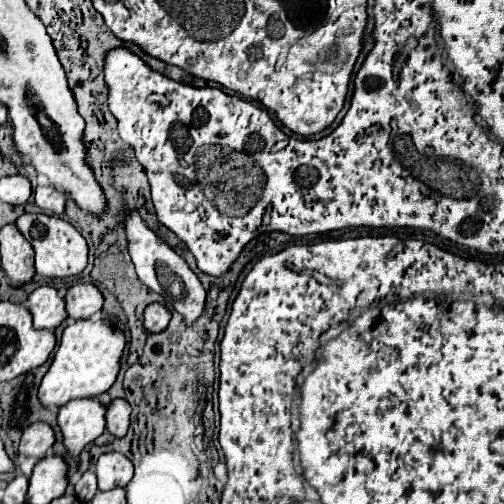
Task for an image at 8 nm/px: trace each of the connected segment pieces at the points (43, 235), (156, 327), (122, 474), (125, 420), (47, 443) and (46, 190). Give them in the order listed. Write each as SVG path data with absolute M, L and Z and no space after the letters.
M23 214L17 218L15 224L35 250L35 270L39 276L67 278L67 276L81 274L85 270L87 242L67 220L61 220L61 218L55 218L49 214Z
M153 302L149 308L145 308L145 330L147 332L161 332L167 328L171 320L171 312L165 304Z
M107 452L99 456L95 464L95 474L99 490L123 488L133 476L133 464L127 456L119 452Z
M115 398L109 406L107 406L107 430L113 436L125 436L127 428L129 428L129 414L131 414L131 406L127 400L123 398Z
M37 422L37 424L29 426L23 432L21 442L19 442L19 454L33 456L33 458L41 460L41 458L47 456L53 442L55 442L53 428L49 424L45 424L45 422Z
M37 186L35 188L35 204L49 214L61 216L65 210L65 196L61 196L59 190L53 186Z

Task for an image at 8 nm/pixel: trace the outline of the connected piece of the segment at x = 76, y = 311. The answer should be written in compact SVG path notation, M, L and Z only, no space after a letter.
M75 284L67 290L65 310L71 320L95 316L103 306L103 296L93 284Z

